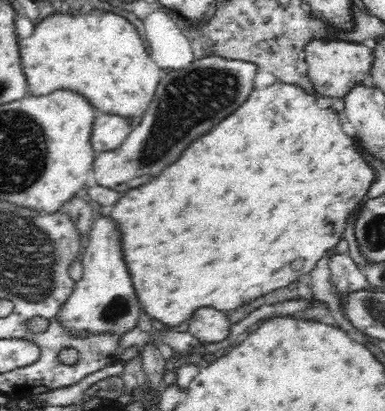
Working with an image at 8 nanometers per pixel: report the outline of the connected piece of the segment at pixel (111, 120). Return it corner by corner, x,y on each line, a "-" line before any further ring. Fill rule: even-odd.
100,110
97,112
92,131
92,142
96,151
118,147
132,133
134,119
128,114

